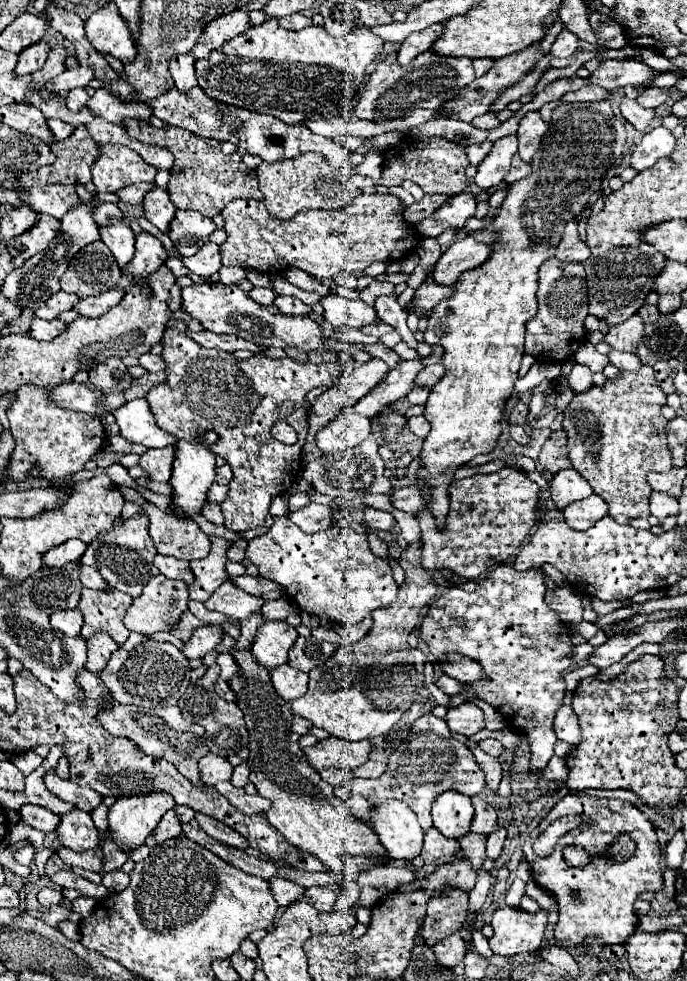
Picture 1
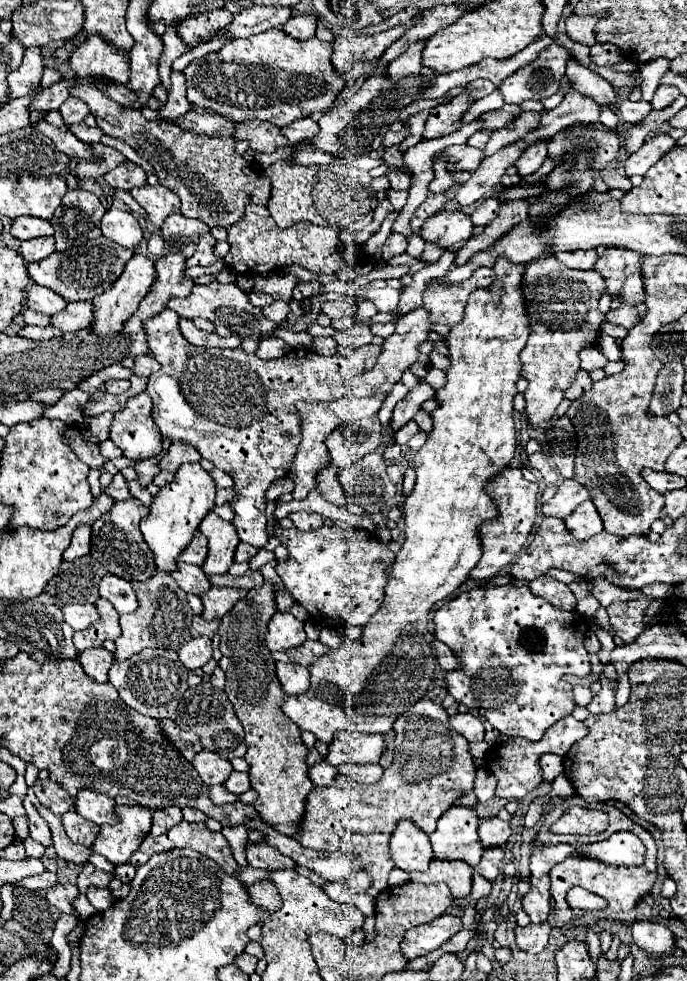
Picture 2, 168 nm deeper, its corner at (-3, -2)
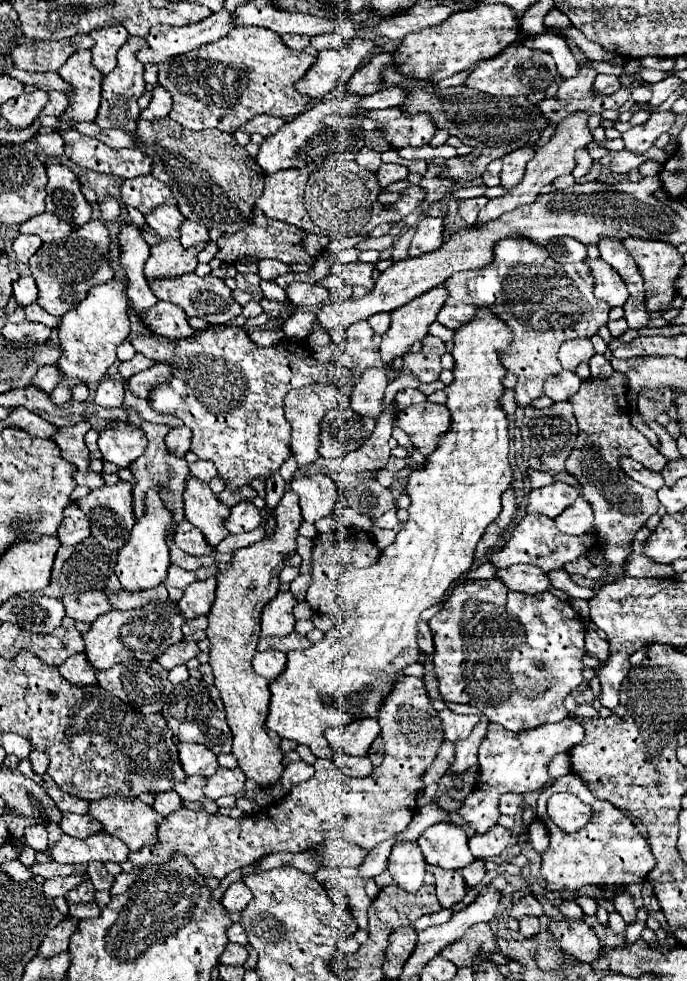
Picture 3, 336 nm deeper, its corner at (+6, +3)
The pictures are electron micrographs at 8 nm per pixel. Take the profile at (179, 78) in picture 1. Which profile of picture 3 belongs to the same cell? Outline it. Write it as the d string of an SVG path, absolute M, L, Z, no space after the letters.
M156 85L156 89L152 91L152 101L150 101L148 109L140 113L140 117L148 119L148 121L156 121L156 119L168 117L170 111L172 111L172 97L168 95L168 91L164 87Z

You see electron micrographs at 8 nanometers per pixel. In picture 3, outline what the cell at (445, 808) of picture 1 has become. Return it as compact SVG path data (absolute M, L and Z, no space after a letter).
M434 823L420 837L418 845L428 865L442 869L462 869L474 861L468 849L468 835L460 825Z

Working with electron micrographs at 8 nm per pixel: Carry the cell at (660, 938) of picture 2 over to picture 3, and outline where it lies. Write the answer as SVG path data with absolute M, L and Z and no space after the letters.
M618 893L614 897L614 905L616 905L616 911L622 915L622 919L626 921L626 925L630 925L630 923L636 921L636 907L634 907L634 901L632 901L630 895Z

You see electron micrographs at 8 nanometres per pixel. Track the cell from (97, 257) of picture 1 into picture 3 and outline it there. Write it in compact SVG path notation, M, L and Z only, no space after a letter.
M88 221L62 241L44 243L28 261L28 269L40 291L38 305L52 315L64 315L68 309L82 303L90 287L112 279L114 269L110 267L110 243L110 231L100 221Z

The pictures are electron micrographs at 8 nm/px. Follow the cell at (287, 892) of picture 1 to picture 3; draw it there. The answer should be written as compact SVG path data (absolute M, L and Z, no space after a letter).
M238 881L238 883L232 883L226 891L224 891L224 897L222 897L222 905L230 911L230 913L240 913L248 903L252 901L252 893L248 891L248 887L244 885L244 881Z

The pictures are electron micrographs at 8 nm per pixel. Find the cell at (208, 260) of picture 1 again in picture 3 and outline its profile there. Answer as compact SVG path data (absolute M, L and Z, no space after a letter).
M184 221L180 227L180 243L184 247L192 247L196 243L206 243L208 241L208 229L200 223L194 221Z

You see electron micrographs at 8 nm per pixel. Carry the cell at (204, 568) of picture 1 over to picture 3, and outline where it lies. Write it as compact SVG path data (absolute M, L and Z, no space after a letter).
M194 477L188 479L184 491L184 519L196 525L206 537L208 545L212 545L214 549L222 539L230 535L224 527L228 515L230 509L216 499L216 495L204 481L198 481Z

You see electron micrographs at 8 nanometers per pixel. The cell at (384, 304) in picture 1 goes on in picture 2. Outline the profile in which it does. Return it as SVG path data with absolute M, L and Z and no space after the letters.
M363 286L357 290L357 296L365 298L365 300L371 300L379 312L393 312L397 308L397 302L399 302L399 296L401 292L399 290L393 290L389 286L385 288L369 288L369 286Z

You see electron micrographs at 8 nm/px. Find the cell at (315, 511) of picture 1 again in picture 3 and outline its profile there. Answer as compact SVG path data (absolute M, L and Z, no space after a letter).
M286 491L280 505L274 511L276 515L276 529L266 541L250 545L246 549L238 549L234 553L234 561L230 563L228 571L218 573L218 589L216 601L212 603L212 611L208 613L208 629L206 635L210 639L210 665L214 669L214 685L218 687L224 707L228 725L234 735L232 753L238 761L240 771L246 779L258 783L260 789L274 787L284 773L284 753L280 749L280 737L274 731L268 731L266 717L268 717L268 703L270 703L270 689L268 681L252 669L252 659L256 655L258 639L260 639L260 615L268 601L272 601L280 589L278 575L284 569L282 555L290 555L296 551L296 537L298 527L302 523L298 497L292 491Z

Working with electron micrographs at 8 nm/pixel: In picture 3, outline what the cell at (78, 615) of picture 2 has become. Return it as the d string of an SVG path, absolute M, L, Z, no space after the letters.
M102 591L64 595L62 603L66 607L68 617L72 617L74 621L86 621L86 623L94 623L100 615L104 615L112 609Z

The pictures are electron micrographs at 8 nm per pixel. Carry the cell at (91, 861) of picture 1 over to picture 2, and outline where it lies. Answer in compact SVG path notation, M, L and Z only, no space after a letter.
M37 804L35 806L37 812L41 814L41 818L49 824L51 828L51 836L53 836L53 846L55 852L61 860L65 862L73 862L73 864L85 864L89 860L89 848L83 844L75 844L69 840L69 836L65 834L65 828L61 824L61 816L55 816L47 806Z

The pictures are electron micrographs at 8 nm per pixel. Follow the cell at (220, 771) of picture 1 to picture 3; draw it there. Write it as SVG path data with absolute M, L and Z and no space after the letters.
M178 743L178 755L180 755L180 763L182 763L186 775L212 777L218 769L216 755L204 745Z

